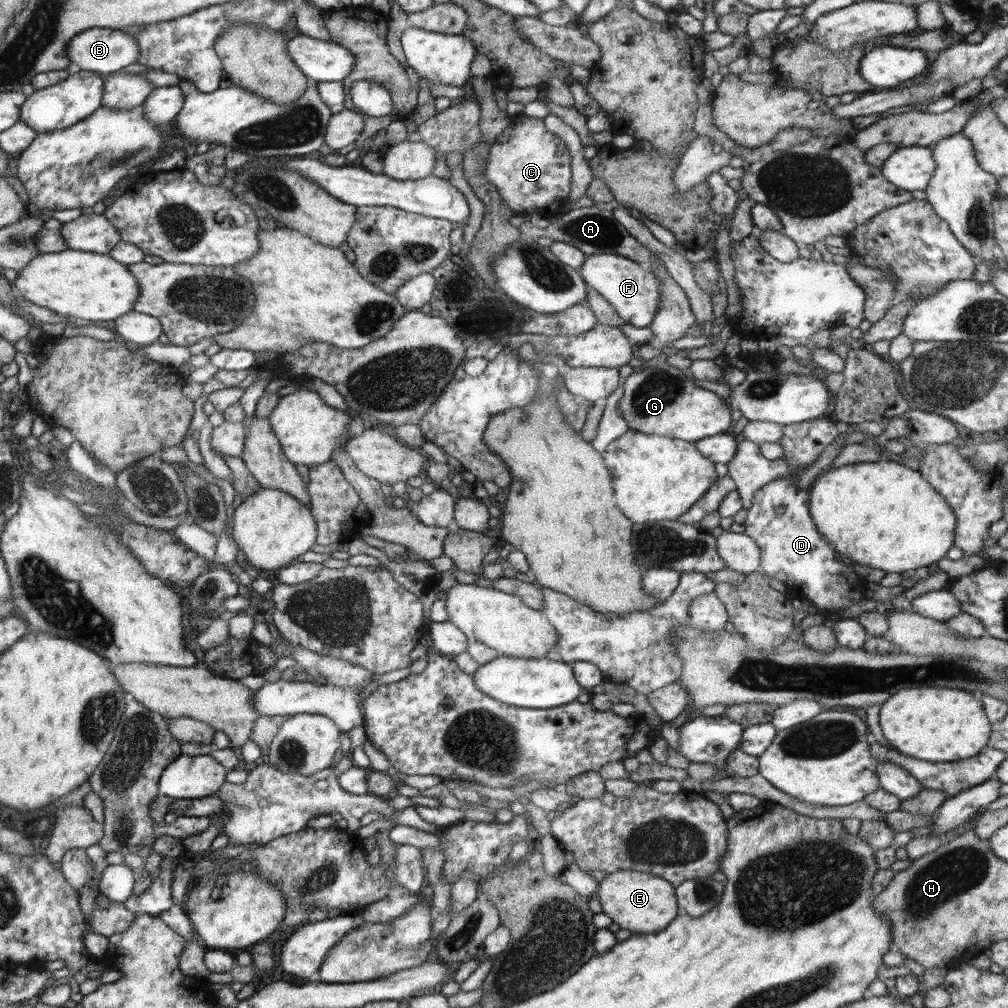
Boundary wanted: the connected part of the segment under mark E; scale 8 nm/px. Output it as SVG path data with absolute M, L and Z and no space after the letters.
M617 870L606 874L595 895L600 899L602 913L608 914L621 929L650 934L666 929L681 913L675 886L665 878L634 870Z

